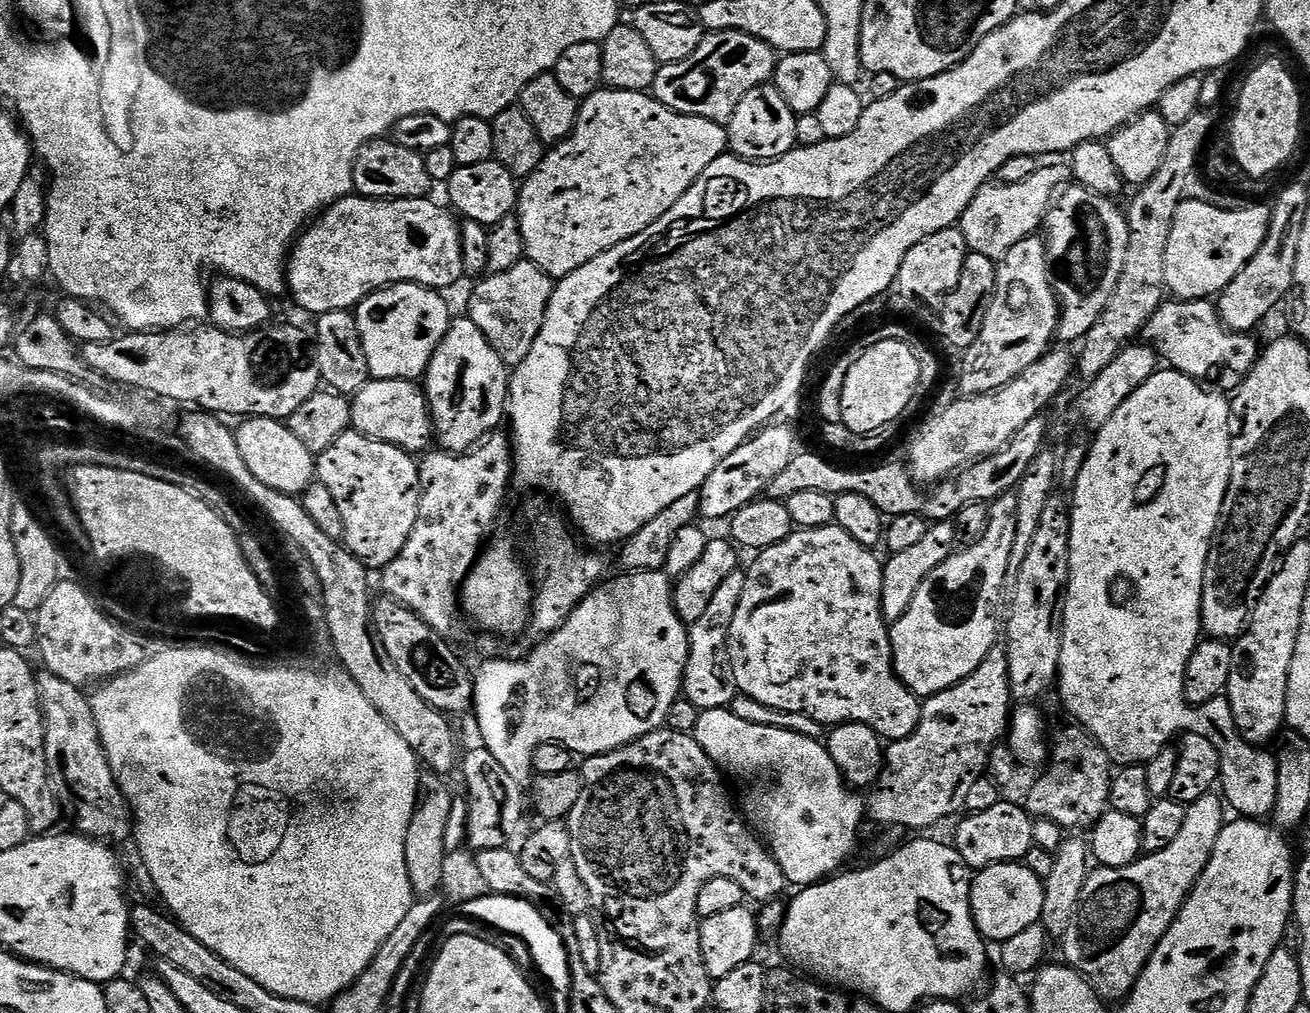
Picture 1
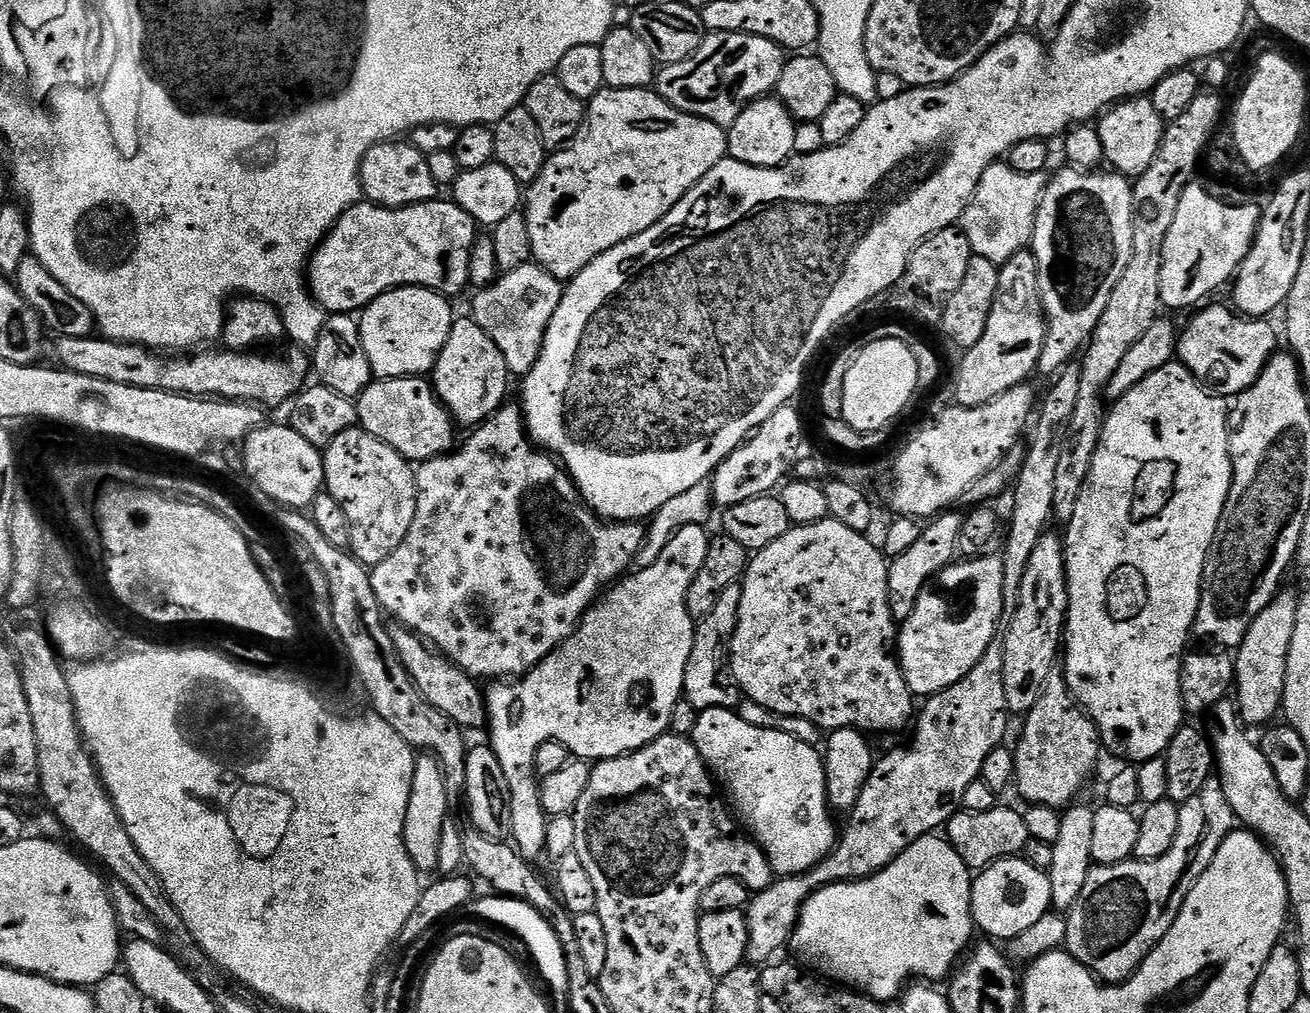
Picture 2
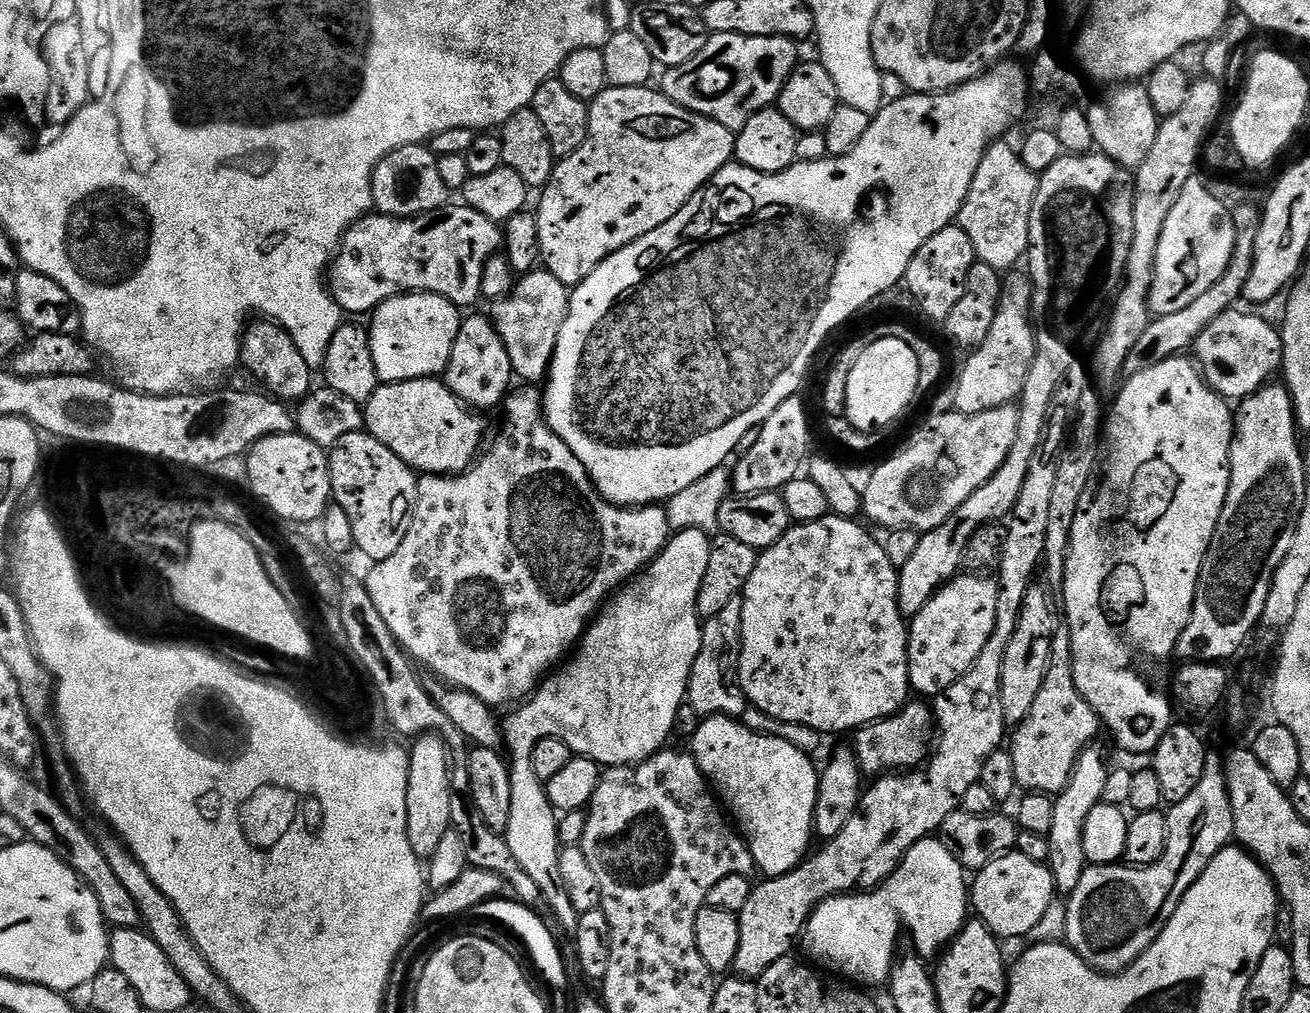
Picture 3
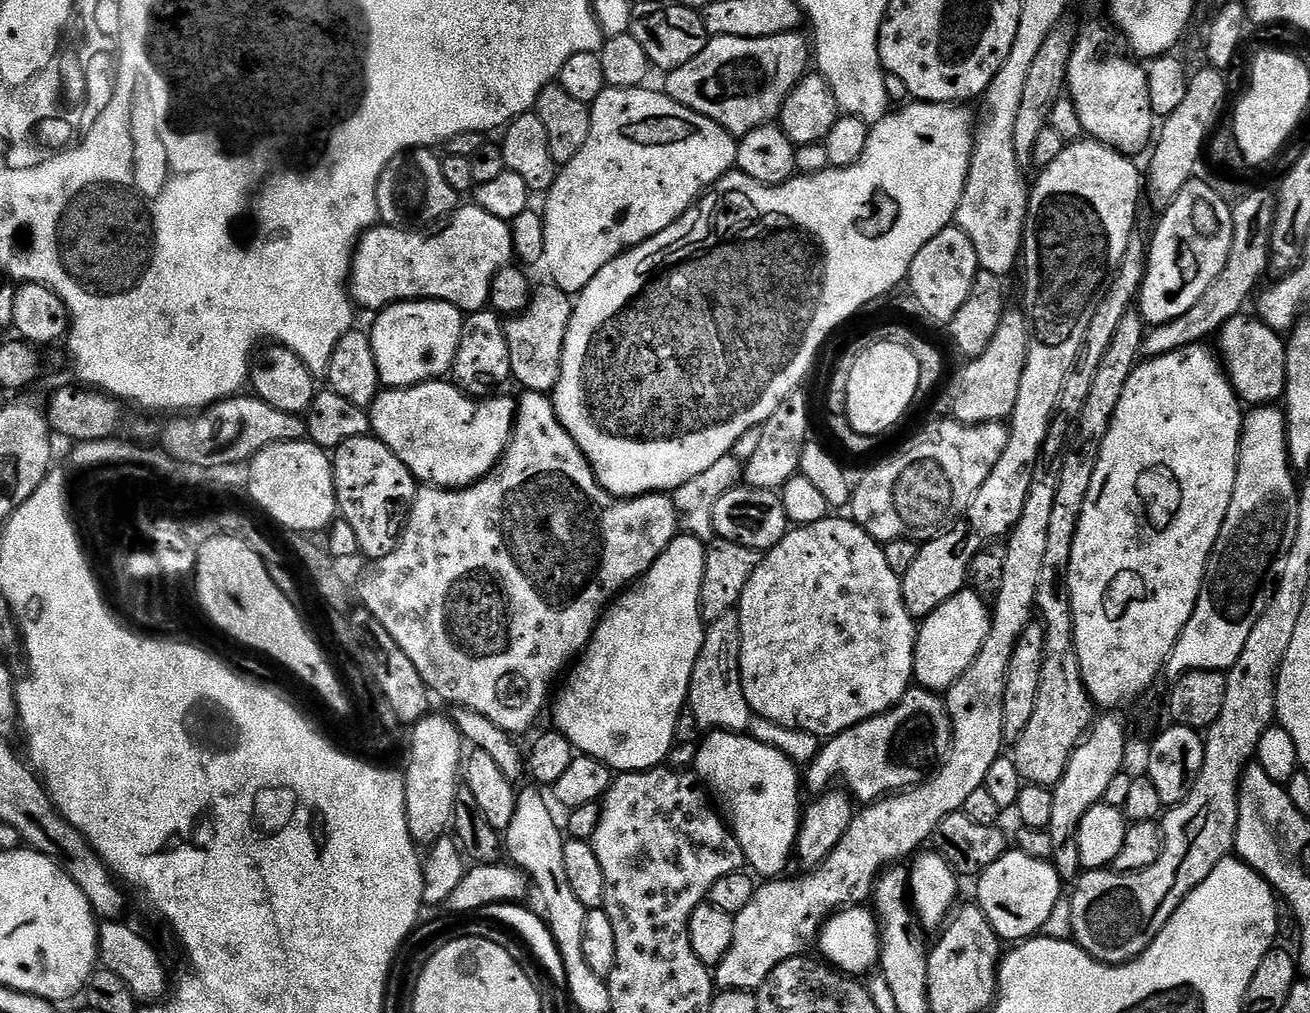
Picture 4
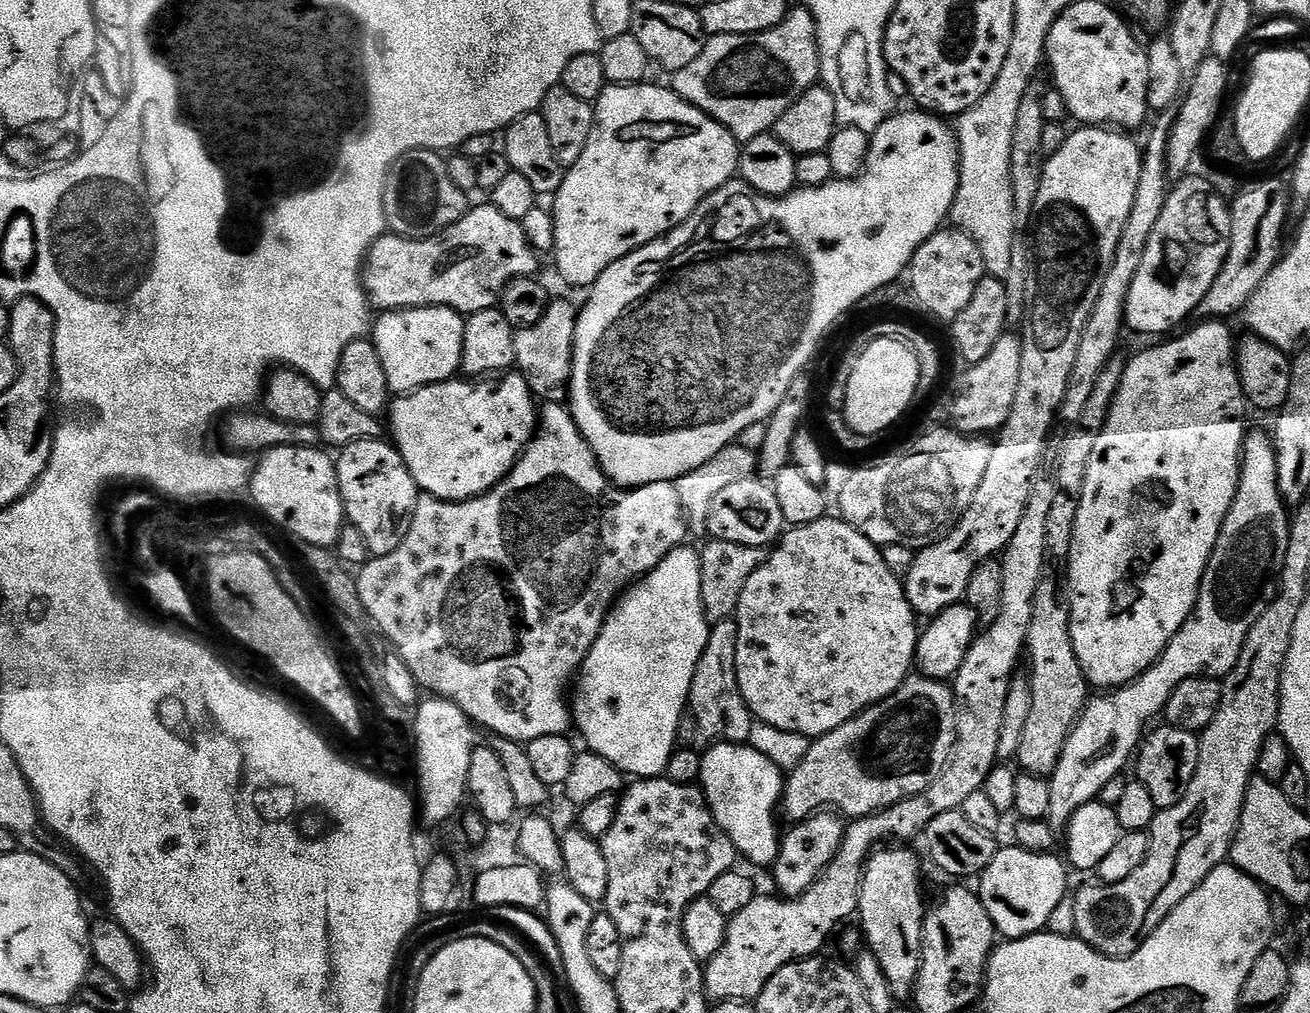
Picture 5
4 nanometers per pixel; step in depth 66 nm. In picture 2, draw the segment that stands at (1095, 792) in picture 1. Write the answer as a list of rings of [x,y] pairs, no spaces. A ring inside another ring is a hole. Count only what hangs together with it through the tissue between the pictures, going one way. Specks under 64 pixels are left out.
[[[1053,674],[1048,680],[1046,690],[1042,694],[1042,698],[1038,698],[1038,702],[1034,702],[1034,706],[1030,711],[1023,717],[1024,729],[1020,732],[1020,741],[1014,744],[1014,751],[1016,753],[1016,779],[1014,781],[1015,791],[1020,791],[1020,796],[1029,805],[1037,804],[1038,806],[1050,806],[1057,810],[1067,810],[1072,807],[1073,804],[1077,803],[1081,799],[1080,791],[1088,784],[1088,779],[1096,772],[1096,763],[1100,760],[1100,752],[1102,753],[1102,741],[1100,739],[1100,731],[1096,725],[1095,720],[1085,712],[1084,707],[1076,701],[1075,696],[1068,689],[1068,682],[1064,679],[1063,675]]]

